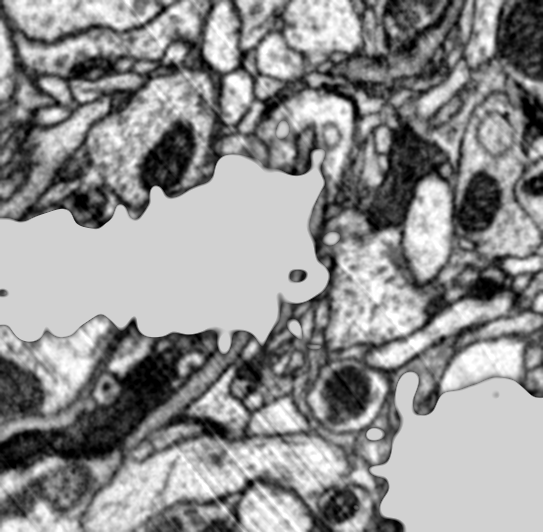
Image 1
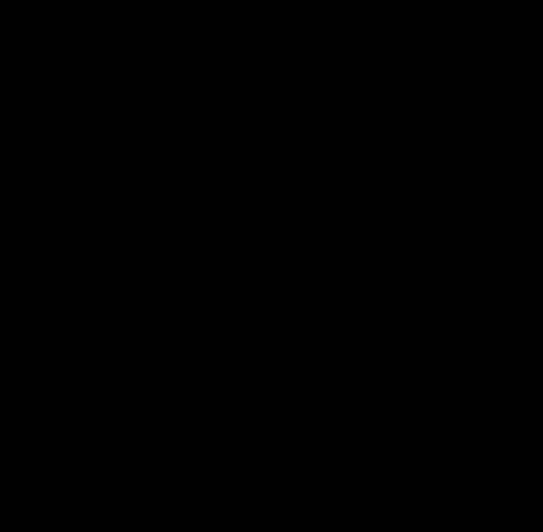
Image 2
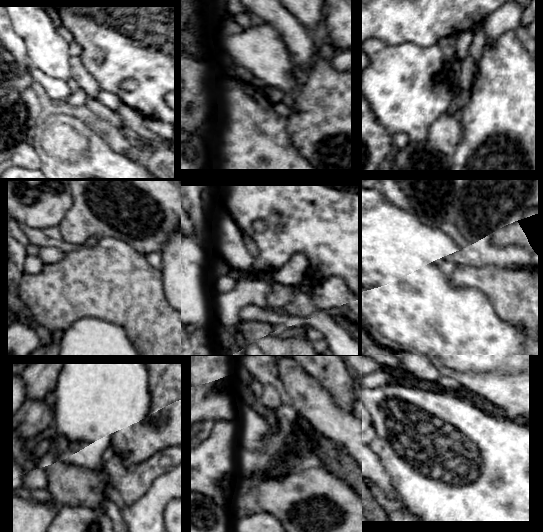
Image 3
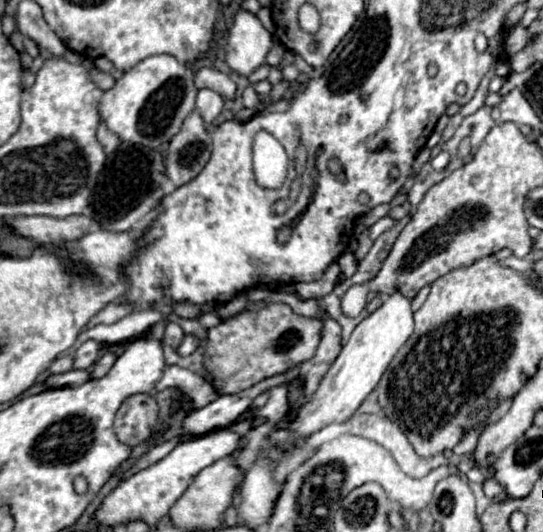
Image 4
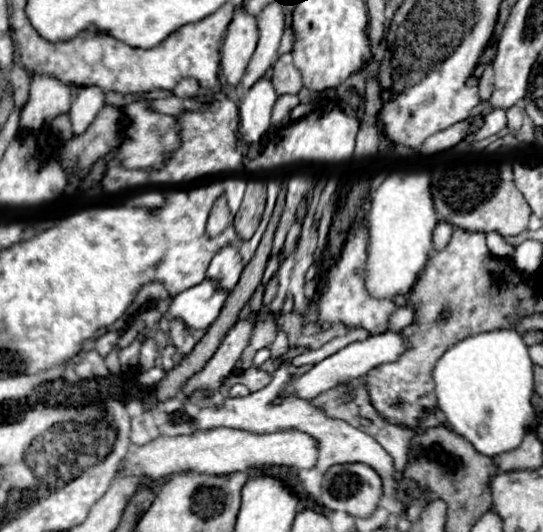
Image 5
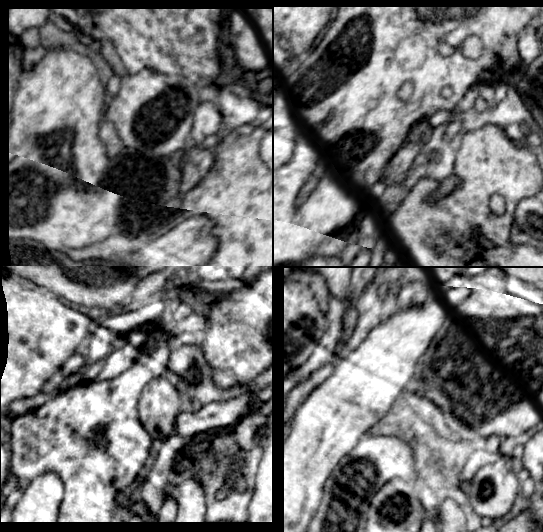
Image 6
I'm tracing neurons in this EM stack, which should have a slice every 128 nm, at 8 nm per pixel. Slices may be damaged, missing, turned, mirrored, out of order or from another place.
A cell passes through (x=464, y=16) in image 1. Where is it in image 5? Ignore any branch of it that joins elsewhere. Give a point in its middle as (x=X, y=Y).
(x=486, y=83)

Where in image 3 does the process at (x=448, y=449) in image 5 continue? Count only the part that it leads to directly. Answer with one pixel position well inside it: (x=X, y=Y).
(x=68, y=485)

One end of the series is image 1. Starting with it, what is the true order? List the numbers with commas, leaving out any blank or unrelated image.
1, 5, 3, 4, 6

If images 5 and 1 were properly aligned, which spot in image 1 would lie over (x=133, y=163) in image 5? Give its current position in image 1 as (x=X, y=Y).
(x=114, y=135)

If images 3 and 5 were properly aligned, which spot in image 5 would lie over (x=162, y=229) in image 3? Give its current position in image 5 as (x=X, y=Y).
(x=428, y=201)

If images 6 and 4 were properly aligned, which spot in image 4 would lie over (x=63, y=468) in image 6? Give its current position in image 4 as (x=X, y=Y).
(x=31, y=462)

